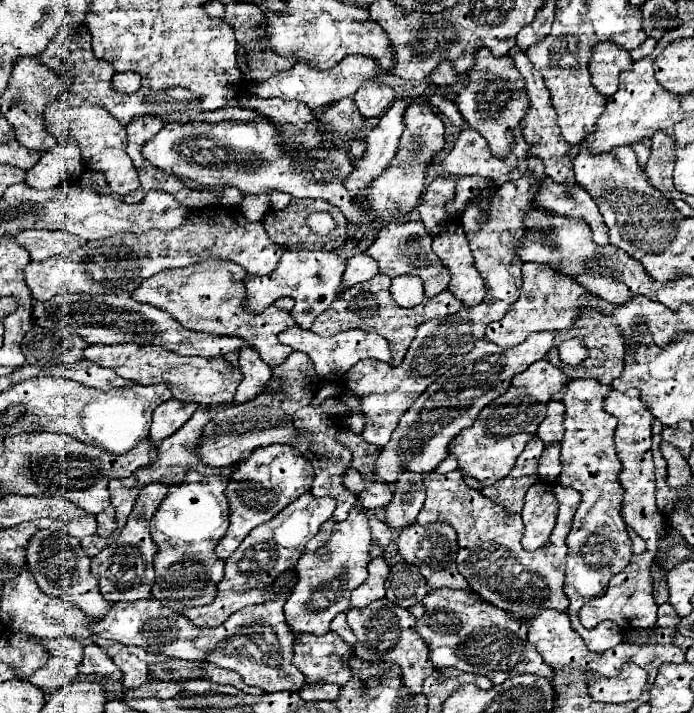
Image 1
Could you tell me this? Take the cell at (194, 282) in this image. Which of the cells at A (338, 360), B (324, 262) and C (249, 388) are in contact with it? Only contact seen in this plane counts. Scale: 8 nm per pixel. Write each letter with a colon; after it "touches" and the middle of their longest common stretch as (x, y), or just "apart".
A: touches (282, 343)
B: touches (246, 297)
C: touches (260, 357)

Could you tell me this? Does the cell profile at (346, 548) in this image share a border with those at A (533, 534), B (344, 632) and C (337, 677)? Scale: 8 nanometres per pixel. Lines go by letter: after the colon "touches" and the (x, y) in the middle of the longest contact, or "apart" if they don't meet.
A: apart
B: touches (333, 618)
C: touches (311, 634)

